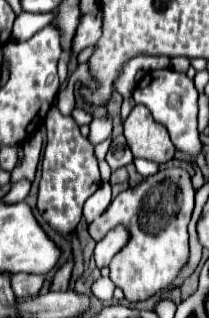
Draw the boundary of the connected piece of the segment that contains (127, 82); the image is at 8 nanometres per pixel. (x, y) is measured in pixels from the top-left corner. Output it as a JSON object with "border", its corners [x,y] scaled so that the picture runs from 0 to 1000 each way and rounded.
{"border":[[[641,176],[632,189],[612,189],[574,233],[545,252],[545,283],[574,289],[593,308],[632,302],[641,283],[641,239],[660,220],[718,211],[718,220],[785,217],[813,208],[813,182],[804,176]]]}

